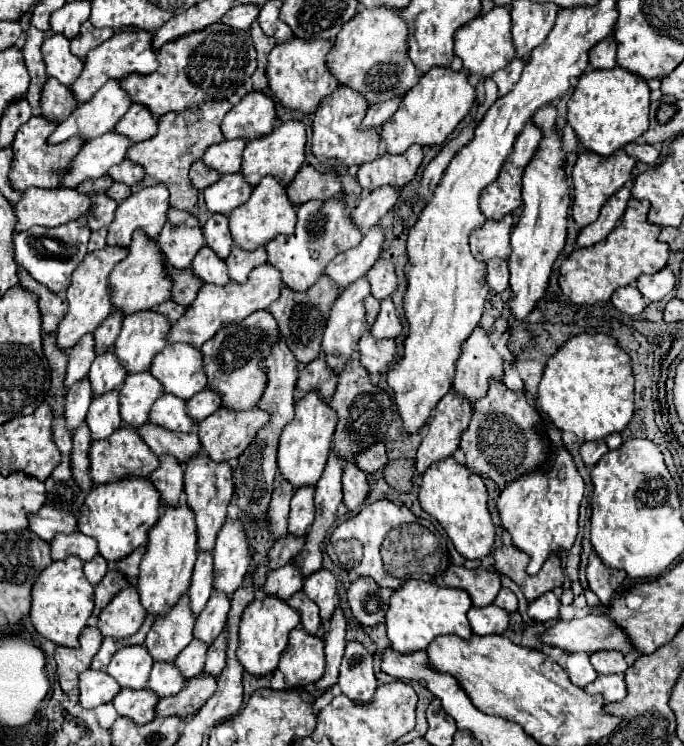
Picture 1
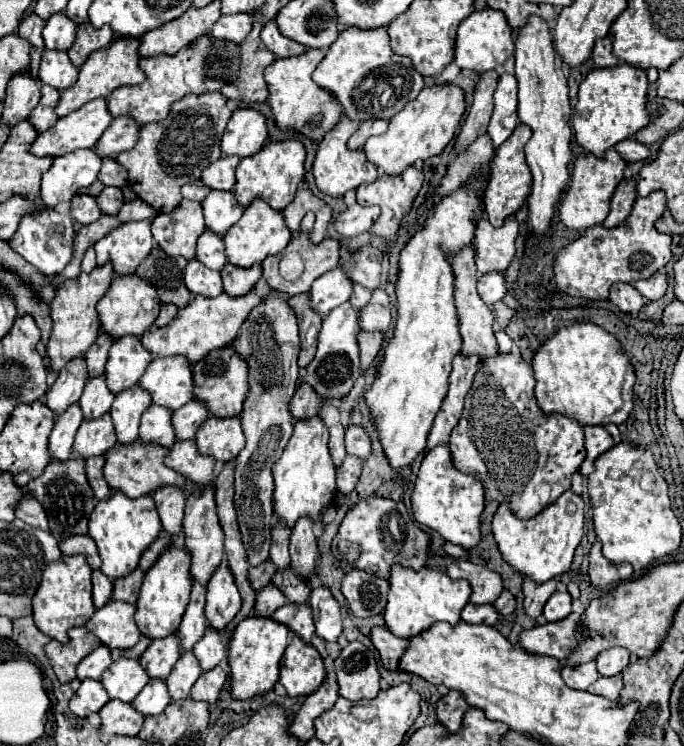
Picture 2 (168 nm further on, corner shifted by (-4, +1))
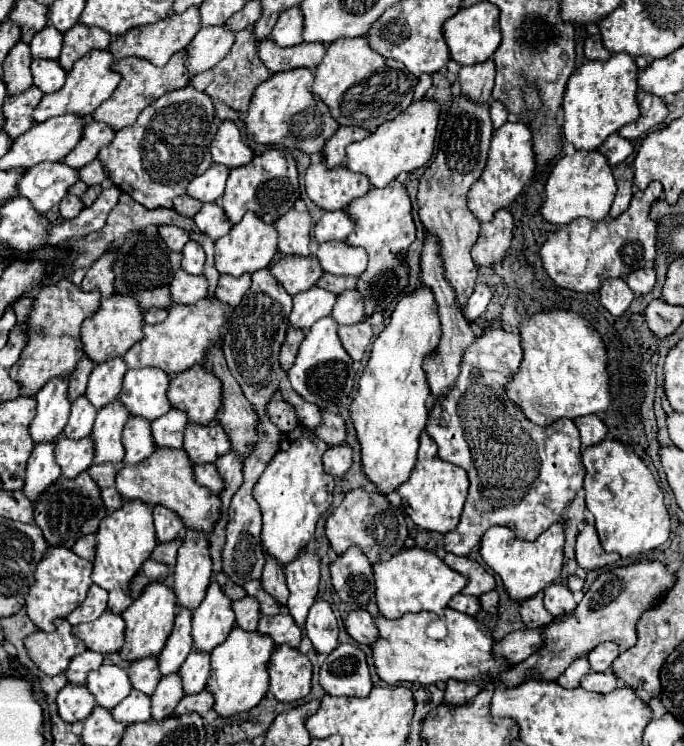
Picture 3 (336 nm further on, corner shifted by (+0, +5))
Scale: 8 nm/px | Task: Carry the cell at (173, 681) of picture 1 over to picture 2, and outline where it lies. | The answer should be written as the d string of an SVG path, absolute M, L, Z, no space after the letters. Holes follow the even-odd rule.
M152 679L146 683L146 687L138 693L138 697L132 701L134 709L138 709L138 713L142 713L144 717L148 715L160 715L170 703L170 695L166 689L164 681Z

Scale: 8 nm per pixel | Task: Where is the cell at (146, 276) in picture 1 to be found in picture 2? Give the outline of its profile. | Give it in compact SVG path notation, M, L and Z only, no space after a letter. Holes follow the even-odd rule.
M124 275L112 281L108 293L98 301L96 305L98 317L100 317L100 331L110 335L114 341L126 335L142 337L150 329L150 325L156 321L160 311L160 301L156 289L142 277L136 275Z

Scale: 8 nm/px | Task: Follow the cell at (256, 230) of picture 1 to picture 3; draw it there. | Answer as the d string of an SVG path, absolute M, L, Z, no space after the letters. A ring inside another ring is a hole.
M254 211L246 213L240 223L236 223L228 235L216 241L216 269L220 273L240 277L242 273L254 273L270 265L278 251L278 231L276 225L264 223Z

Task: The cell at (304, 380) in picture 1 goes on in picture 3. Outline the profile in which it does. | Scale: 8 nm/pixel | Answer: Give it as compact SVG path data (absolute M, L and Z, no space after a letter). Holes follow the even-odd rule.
M284 399L270 401L270 419L278 425L278 429L282 429L282 433L290 433L290 429L294 429L294 425L298 425L296 409Z

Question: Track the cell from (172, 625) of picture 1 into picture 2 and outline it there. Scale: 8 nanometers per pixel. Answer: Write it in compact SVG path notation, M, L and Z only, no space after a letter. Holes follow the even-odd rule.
M168 635L164 639L156 639L148 645L144 655L140 657L140 665L146 669L150 679L166 679L180 659L178 635Z

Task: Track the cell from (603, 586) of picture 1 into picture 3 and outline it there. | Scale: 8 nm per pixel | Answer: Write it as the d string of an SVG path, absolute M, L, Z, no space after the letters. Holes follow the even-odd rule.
M582 525L576 541L576 561L586 571L596 571L620 561L618 553L606 553L598 541L594 525Z

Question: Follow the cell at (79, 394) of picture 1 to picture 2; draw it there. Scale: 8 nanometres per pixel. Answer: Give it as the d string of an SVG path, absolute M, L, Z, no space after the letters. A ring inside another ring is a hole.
M78 403L70 405L70 409L56 419L54 429L52 429L50 437L48 437L50 459L66 461L70 457L72 443L74 443L74 433L78 431L80 423L82 423L82 413L78 409Z

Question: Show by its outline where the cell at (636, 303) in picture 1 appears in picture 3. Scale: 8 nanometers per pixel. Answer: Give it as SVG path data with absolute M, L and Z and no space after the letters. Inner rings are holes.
M606 279L600 289L600 303L612 313L612 315L622 315L634 299L634 293L626 285L624 279Z

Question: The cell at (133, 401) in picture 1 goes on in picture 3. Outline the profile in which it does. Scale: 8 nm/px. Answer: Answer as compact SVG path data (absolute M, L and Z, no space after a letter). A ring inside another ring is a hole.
M120 399L112 401L110 405L104 405L98 411L94 429L90 433L96 443L94 463L106 463L106 461L122 463L126 455L124 445L122 445L122 429L128 419L130 419L130 411Z

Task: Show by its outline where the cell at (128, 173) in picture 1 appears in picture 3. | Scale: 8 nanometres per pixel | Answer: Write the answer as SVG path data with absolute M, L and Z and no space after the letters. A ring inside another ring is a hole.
M96 159L92 163L88 163L86 167L80 169L80 179L86 183L86 185L98 185L106 179L106 169L102 167L102 163Z

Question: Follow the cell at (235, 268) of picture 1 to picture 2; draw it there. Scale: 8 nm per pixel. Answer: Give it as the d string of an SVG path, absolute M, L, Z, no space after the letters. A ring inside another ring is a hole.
M228 263L222 269L224 293L228 293L230 297L246 295L248 291L254 289L254 285L258 283L260 277L262 277L262 265L252 265L252 269L238 269Z

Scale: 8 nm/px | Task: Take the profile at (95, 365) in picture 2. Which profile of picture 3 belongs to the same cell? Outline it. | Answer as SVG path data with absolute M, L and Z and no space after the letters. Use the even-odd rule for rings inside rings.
M82 357L74 369L74 373L68 377L70 379L70 399L74 401L78 395L82 395L86 391L86 383L88 383L88 377L94 369L94 361L90 361L90 357Z

